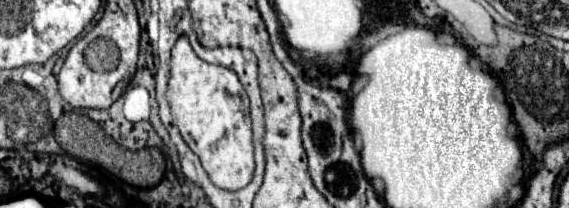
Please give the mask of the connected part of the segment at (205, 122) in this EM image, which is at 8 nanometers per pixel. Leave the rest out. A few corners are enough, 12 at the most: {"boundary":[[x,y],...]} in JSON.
{"boundary":[[172,47],[166,99],[212,183],[254,175],[248,97],[232,69]]}

